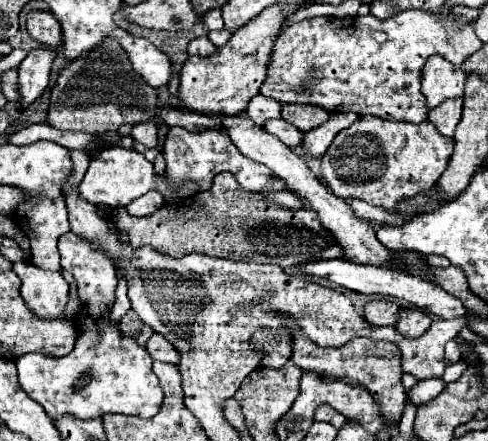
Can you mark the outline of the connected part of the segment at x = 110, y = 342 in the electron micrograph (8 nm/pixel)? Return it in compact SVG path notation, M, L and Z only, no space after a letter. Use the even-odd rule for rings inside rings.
M74 233L62 235L58 249L62 255L62 269L68 269L78 283L78 295L82 303L78 325L84 325L84 333L80 333L76 347L66 357L52 359L40 353L22 355L16 361L20 387L34 401L38 401L54 421L66 415L88 421L106 413L122 413L142 419L154 417L162 407L164 391L152 371L150 353L146 353L146 347L140 347L136 341L124 339L118 327L108 327L108 313L118 285L112 259L104 253L104 249L90 245ZM80 375L88 375L90 380L80 391L74 391L72 385L76 379L80 379Z

